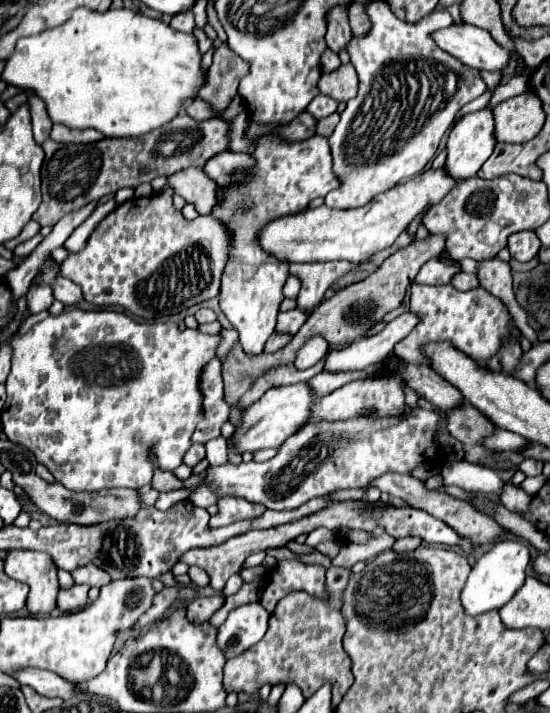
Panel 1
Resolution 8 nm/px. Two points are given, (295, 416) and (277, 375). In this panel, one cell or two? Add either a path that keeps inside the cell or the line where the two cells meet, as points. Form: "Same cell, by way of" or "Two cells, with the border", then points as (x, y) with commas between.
Two cells, with the border (242, 410), (250, 407), (273, 387), (307, 382)

